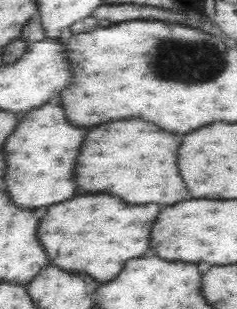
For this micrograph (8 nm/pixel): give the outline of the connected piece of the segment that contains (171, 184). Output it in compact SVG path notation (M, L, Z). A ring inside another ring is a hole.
M133 121L133 123L109 123L85 133L85 139L79 147L75 165L73 165L73 187L77 193L107 193L121 199L125 205L173 205L181 199L189 199L185 195L185 187L181 187L181 177L173 167L173 137L149 127L149 123Z

